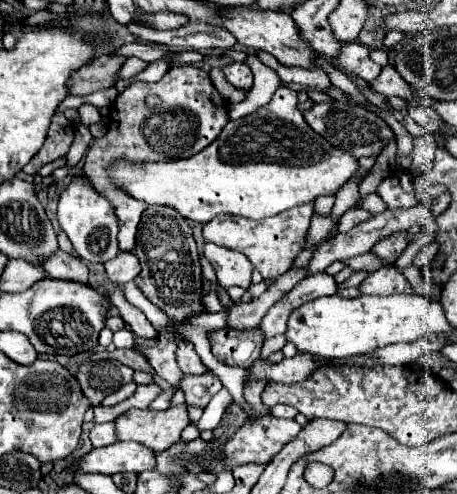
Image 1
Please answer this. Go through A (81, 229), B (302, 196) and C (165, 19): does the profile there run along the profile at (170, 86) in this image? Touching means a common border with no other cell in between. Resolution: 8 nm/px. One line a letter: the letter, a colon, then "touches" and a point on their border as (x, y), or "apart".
A: touches (113, 211)
B: touches (154, 161)
C: apart

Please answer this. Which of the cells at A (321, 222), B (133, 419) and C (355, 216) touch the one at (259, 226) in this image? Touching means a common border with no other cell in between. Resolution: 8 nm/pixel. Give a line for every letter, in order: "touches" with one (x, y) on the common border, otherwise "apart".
A: touches (308, 230)
B: apart
C: apart

